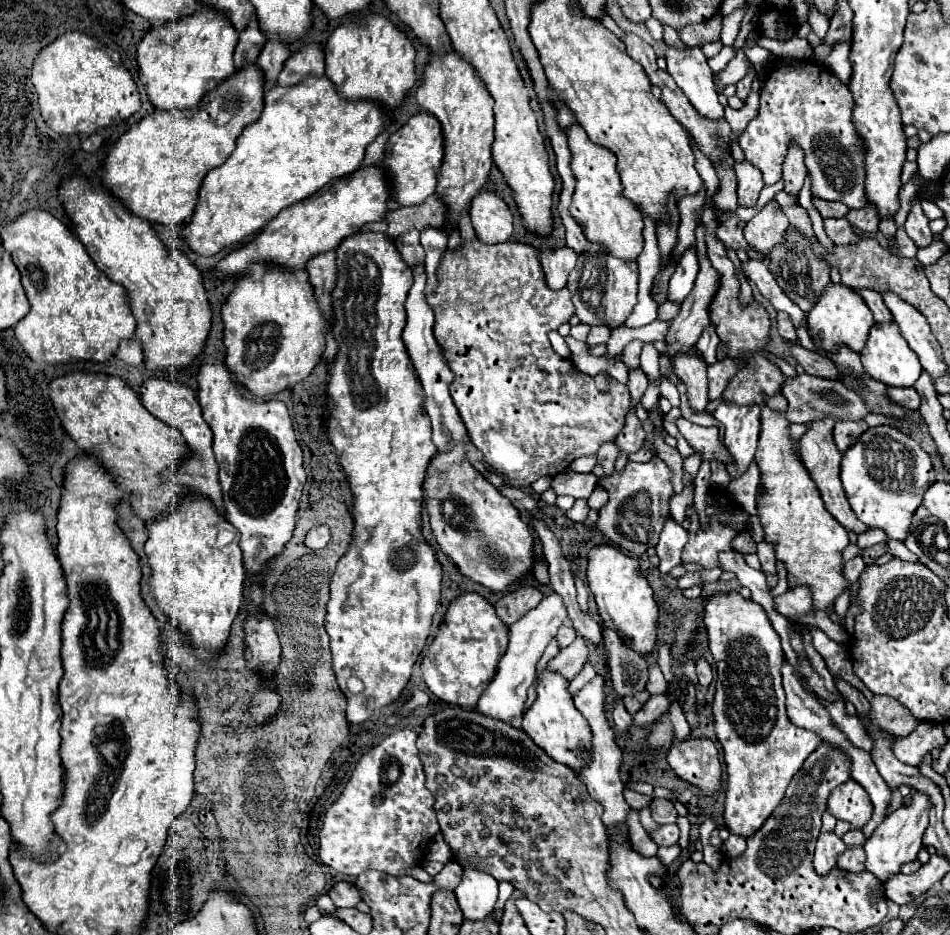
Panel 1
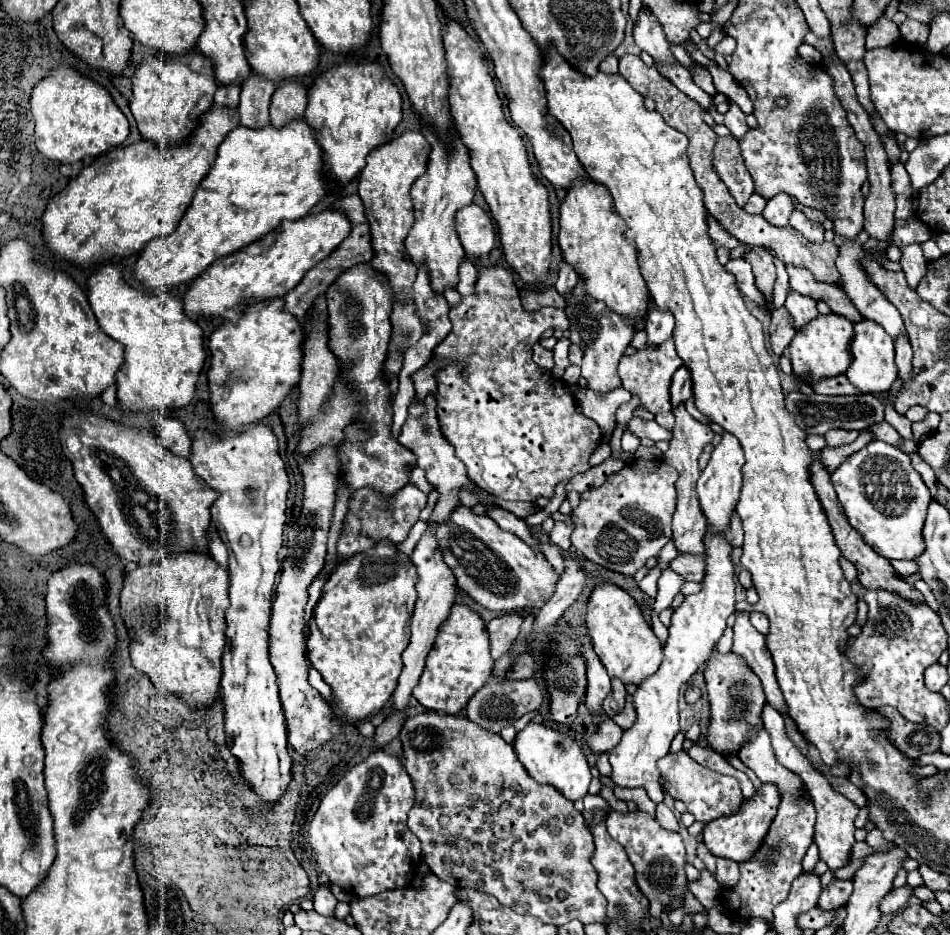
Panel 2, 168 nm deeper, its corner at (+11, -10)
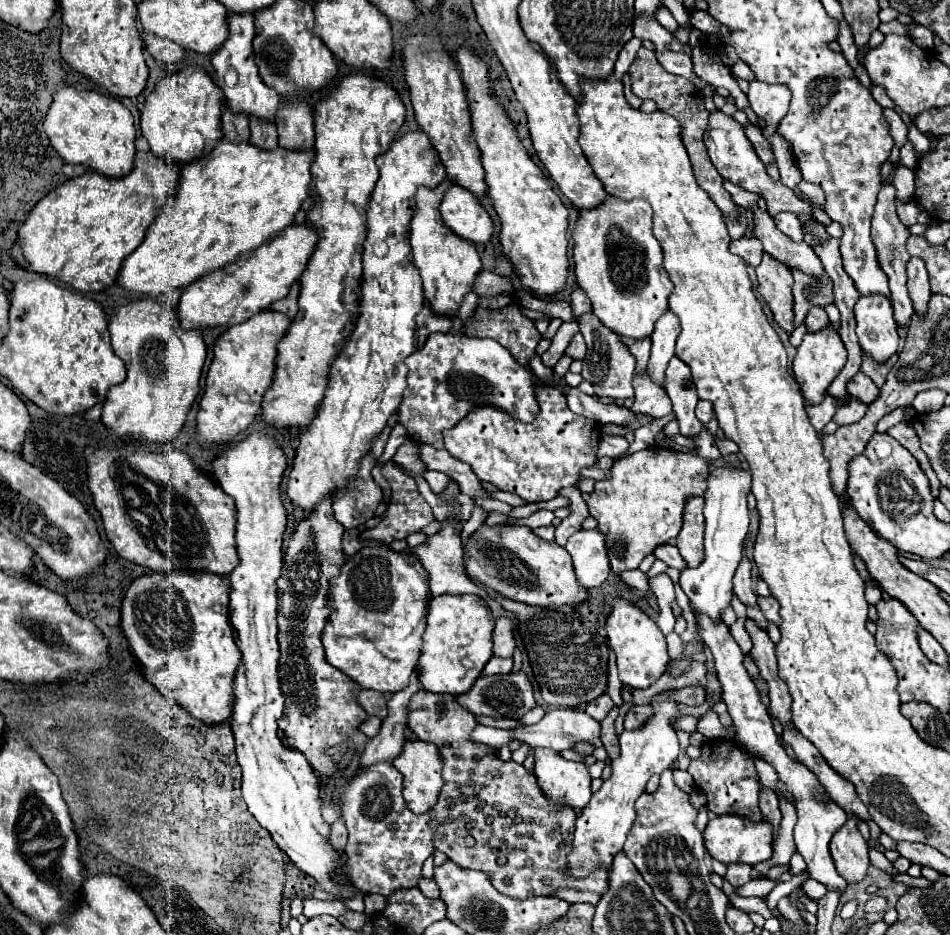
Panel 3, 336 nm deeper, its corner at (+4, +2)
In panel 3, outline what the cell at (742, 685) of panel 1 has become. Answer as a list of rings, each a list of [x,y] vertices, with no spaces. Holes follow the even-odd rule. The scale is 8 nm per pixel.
[[[723,814],[723,816],[715,816],[709,820],[709,824],[703,832],[703,840],[705,840],[705,848],[709,850],[709,854],[715,860],[719,860],[723,864],[745,862],[745,864],[755,866],[757,862],[771,858],[773,826],[765,818],[755,822],[745,816],[737,816],[737,814]]]

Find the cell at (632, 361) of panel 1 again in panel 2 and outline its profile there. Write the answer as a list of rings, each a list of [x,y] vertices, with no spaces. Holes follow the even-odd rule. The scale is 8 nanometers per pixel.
[[[578,385],[574,386],[573,389],[577,390],[576,398],[584,414],[594,420],[604,432],[612,432],[614,430],[614,424],[616,424],[616,408],[624,402],[628,402],[632,398],[632,394],[628,394],[624,388],[616,388],[608,394],[604,394],[602,398],[596,398],[596,394],[588,388],[582,390]]]

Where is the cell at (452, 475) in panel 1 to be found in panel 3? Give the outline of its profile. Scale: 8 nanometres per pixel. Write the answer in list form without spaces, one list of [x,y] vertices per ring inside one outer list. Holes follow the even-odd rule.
[[[485,522],[467,538],[465,544],[465,570],[467,576],[481,582],[483,586],[495,590],[497,594],[515,600],[525,602],[529,606],[573,606],[589,600],[589,592],[581,588],[573,576],[573,564],[569,560],[569,552],[559,546],[557,542],[547,542],[539,538],[531,528],[527,526],[513,526],[513,524],[495,524],[487,526]]]

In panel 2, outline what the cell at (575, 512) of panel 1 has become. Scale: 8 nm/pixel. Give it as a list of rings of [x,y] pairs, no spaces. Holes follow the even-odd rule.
[[[556,522],[554,530],[550,532],[550,540],[562,548],[568,550],[570,548],[570,534],[572,534],[572,524],[570,522]]]

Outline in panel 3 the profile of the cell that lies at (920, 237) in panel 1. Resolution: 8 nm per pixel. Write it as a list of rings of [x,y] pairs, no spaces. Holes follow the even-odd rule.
[[[911,258],[907,262],[907,288],[909,288],[909,296],[913,300],[913,308],[923,314],[927,312],[927,302],[931,298],[931,288],[929,288],[929,276],[927,276],[927,268],[925,262],[921,258]]]

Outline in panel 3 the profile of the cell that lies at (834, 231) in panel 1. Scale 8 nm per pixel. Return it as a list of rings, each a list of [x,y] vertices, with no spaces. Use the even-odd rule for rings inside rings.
[[[713,112],[709,116],[709,128],[705,132],[705,146],[707,146],[707,152],[709,152],[709,158],[713,162],[713,166],[719,170],[719,174],[737,184],[739,188],[743,190],[749,190],[749,192],[757,192],[765,198],[767,202],[767,212],[771,216],[775,216],[777,212],[783,212],[783,210],[789,210],[789,212],[795,212],[795,214],[805,214],[805,216],[813,216],[811,212],[811,204],[801,200],[793,190],[785,188],[781,182],[773,182],[767,172],[765,172],[765,164],[757,158],[757,152],[753,152],[753,144],[749,144],[745,132],[743,132],[743,126],[739,122],[735,122],[731,116],[725,116],[723,112]]]

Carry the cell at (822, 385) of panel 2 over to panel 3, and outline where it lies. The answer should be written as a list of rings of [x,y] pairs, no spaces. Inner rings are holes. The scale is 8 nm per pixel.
[[[857,372],[857,376],[849,380],[847,392],[865,404],[871,404],[879,396],[879,388],[863,372]]]

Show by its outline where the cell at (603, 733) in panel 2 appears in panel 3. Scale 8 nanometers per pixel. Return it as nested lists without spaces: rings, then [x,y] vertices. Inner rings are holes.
[[[557,708],[533,726],[519,726],[517,740],[525,740],[531,748],[545,746],[557,752],[569,750],[579,742],[589,742],[593,748],[601,744],[601,724],[583,710]]]

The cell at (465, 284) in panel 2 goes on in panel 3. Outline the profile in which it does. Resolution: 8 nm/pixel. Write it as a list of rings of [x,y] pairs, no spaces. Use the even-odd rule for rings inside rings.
[[[481,270],[479,276],[473,282],[473,292],[477,296],[495,296],[495,294],[503,294],[503,292],[513,292],[513,284],[509,282],[509,278],[497,276],[489,270]]]

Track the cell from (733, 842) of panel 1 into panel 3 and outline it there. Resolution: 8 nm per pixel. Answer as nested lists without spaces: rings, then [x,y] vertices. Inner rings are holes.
[[[729,864],[725,878],[733,884],[733,888],[737,888],[737,886],[743,886],[745,882],[751,880],[751,870],[753,868],[747,864]]]

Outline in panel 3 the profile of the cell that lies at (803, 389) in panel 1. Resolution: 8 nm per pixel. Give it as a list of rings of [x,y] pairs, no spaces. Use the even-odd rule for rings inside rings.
[[[825,394],[825,398],[819,402],[819,404],[807,404],[805,406],[805,410],[807,410],[807,414],[809,414],[809,420],[811,420],[811,424],[815,426],[815,430],[817,432],[821,432],[823,430],[823,426],[835,416],[835,412],[841,408],[841,406],[837,406],[839,402],[833,398],[833,396],[829,396],[829,394]]]

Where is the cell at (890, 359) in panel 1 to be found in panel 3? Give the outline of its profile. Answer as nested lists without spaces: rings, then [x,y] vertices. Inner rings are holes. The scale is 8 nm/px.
[[[861,296],[855,304],[855,320],[863,354],[883,364],[897,352],[897,324],[891,302],[885,296]]]

